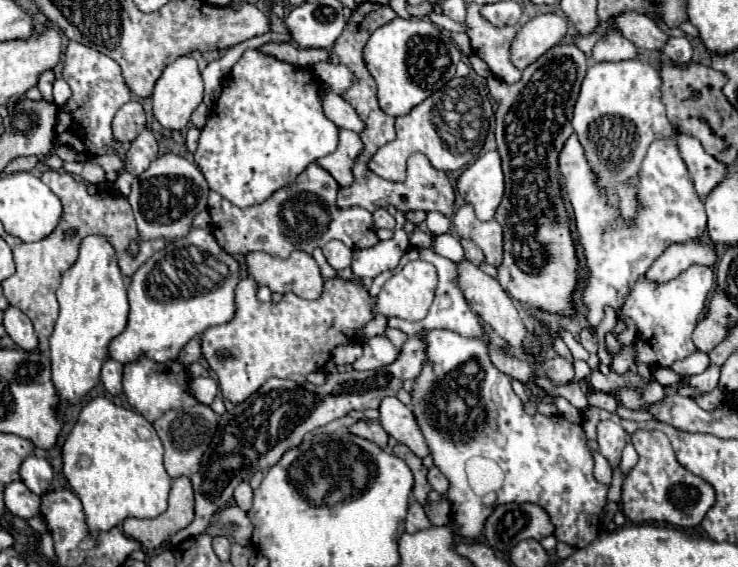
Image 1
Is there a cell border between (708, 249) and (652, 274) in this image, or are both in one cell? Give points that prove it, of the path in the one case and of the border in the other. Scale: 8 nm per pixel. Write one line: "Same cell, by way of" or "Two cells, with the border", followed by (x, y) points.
Same cell, by way of (656, 267)

